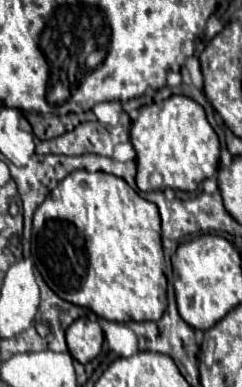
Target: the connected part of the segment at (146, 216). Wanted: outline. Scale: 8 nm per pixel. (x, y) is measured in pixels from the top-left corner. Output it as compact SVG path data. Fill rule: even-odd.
M75 170L45 198L33 216L31 254L45 284L63 300L89 308L109 322L157 322L167 308L161 220L153 202L143 200L123 178Z

